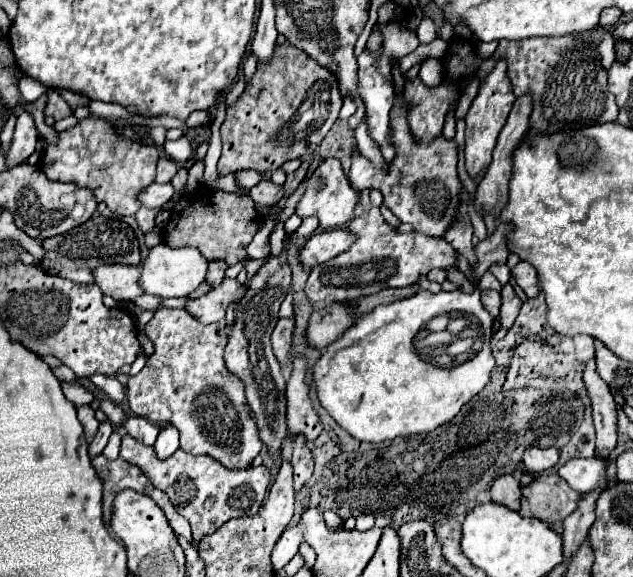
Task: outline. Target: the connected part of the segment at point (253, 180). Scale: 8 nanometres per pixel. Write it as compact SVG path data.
M240 170L240 172L234 172L234 176L236 176L236 188L238 190L254 188L260 182L258 172L254 172L254 170Z

